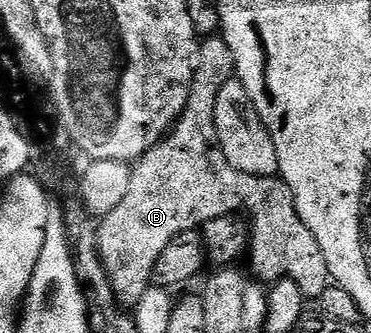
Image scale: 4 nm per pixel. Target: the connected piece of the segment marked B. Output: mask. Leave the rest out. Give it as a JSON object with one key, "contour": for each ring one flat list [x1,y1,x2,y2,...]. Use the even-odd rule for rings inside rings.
{"contour":[[221,34,205,37,198,45,198,61,184,110,160,143,149,148,133,165,132,183,128,186,128,194,124,194,120,201,120,206,116,206,116,210,112,210,107,216,101,217,99,224,102,225,96,228,98,252,102,256,102,265,106,267,118,303,127,310,133,309,140,302,140,298,147,295,154,278,156,258,164,254,164,246,168,246,172,238,201,229,202,225,212,218,235,214,241,214,249,223,249,271,259,281,288,279,296,282,303,297,310,302,317,301,324,294,324,290,331,287,328,262,324,262,324,250,320,250,320,242,316,242,312,230,308,230,308,226,300,218,289,186,278,176,253,176,236,170,236,166,226,161,222,149,218,146,214,125,216,98,224,87,224,82,235,79,235,76,232,50,226,37]]}

